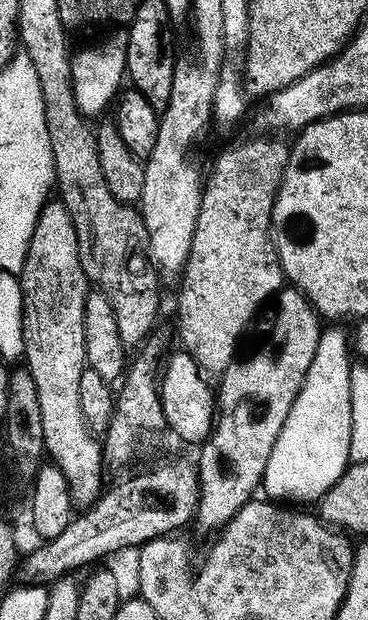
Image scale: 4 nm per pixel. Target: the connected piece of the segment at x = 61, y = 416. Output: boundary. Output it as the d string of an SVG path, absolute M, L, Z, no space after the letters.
M49 199L44 209L40 211L40 217L34 226L34 234L30 238L28 253L18 277L22 288L22 310L24 311L22 338L25 340L25 350L22 360L30 370L30 376L34 378L34 386L38 386L44 451L50 457L51 463L58 465L62 474L66 476L73 501L77 505L89 506L101 497L104 468L106 469L101 441L97 433L91 432L86 426L78 399L78 382L82 382L82 374L86 367L84 315L90 285L82 270L82 262L78 258L78 234L74 234L74 222L70 222L70 214L60 199Z

